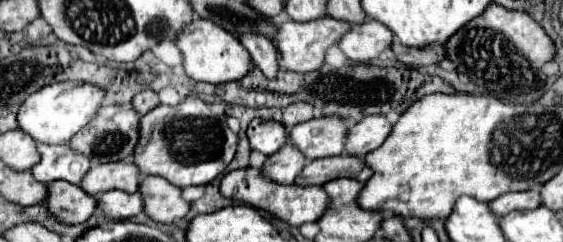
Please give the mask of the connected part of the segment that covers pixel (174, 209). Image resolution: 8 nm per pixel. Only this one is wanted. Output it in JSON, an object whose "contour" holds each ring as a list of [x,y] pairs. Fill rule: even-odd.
{"contour":[[[145,176],[139,192],[145,198],[145,214],[153,222],[173,224],[189,212],[189,202],[181,198],[181,188],[161,176]]]}

